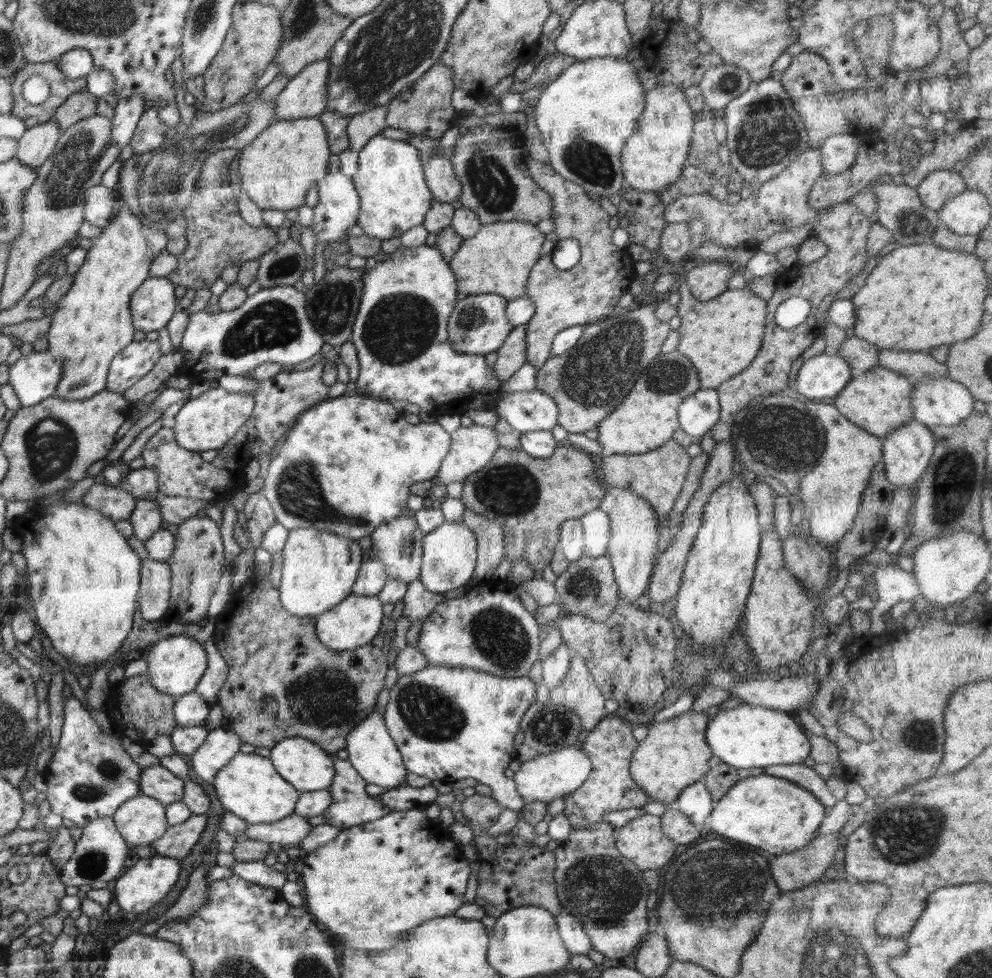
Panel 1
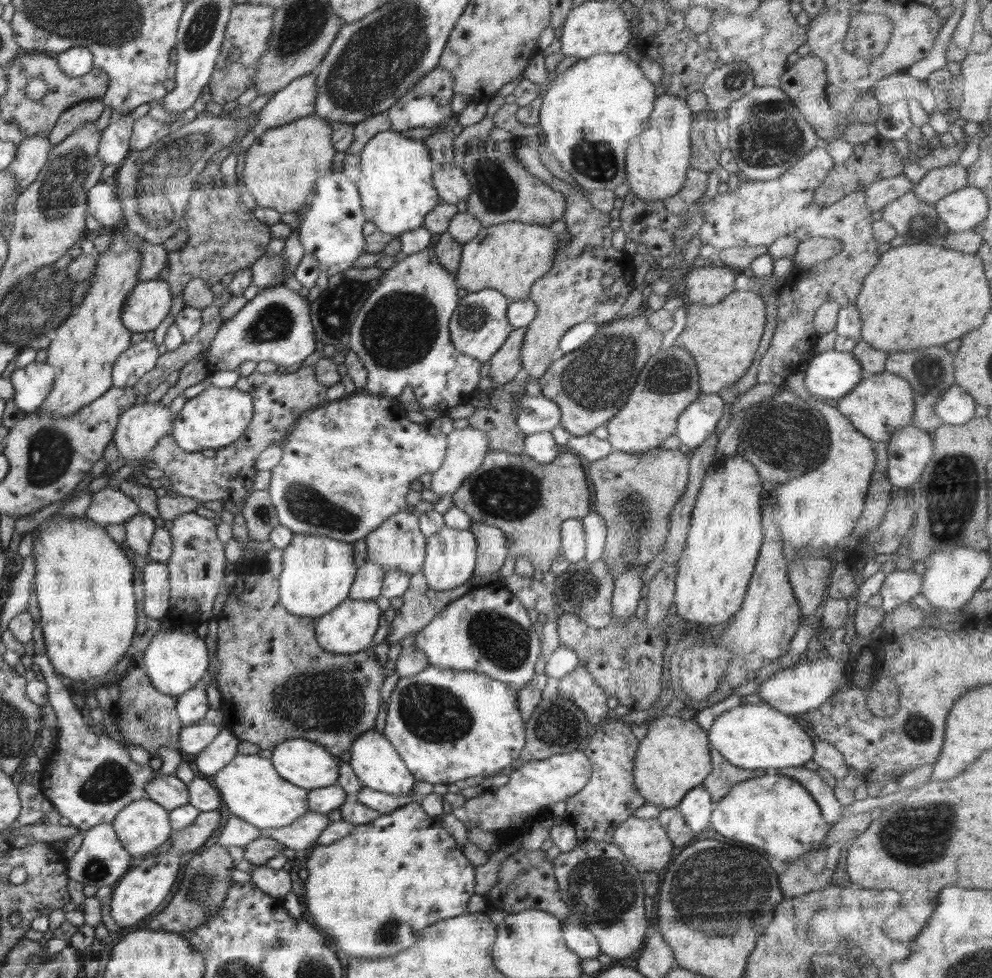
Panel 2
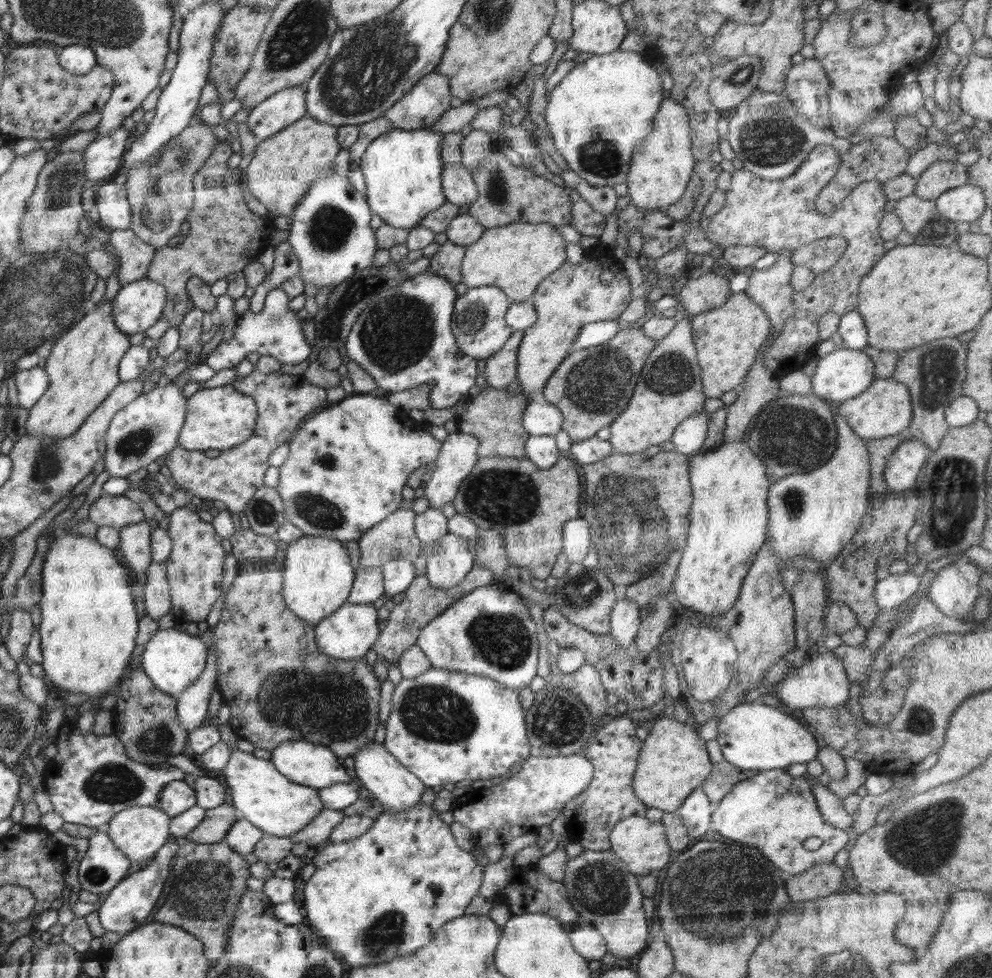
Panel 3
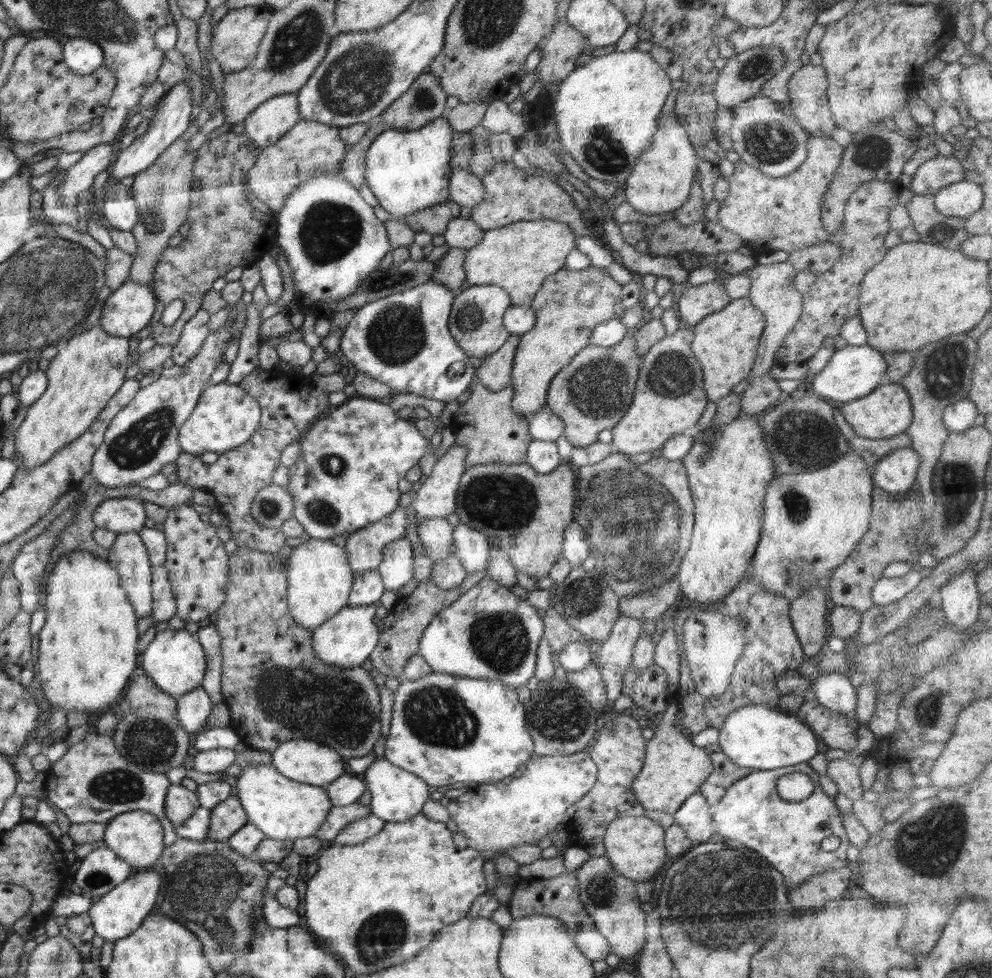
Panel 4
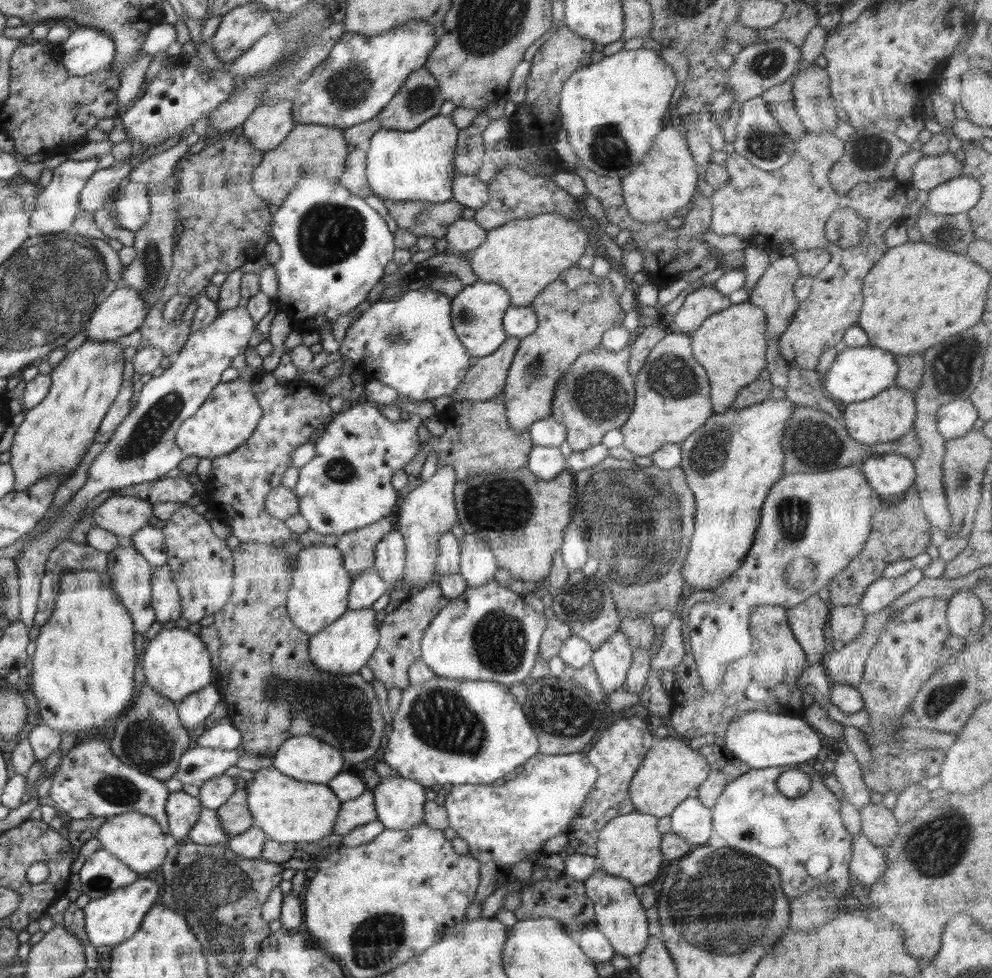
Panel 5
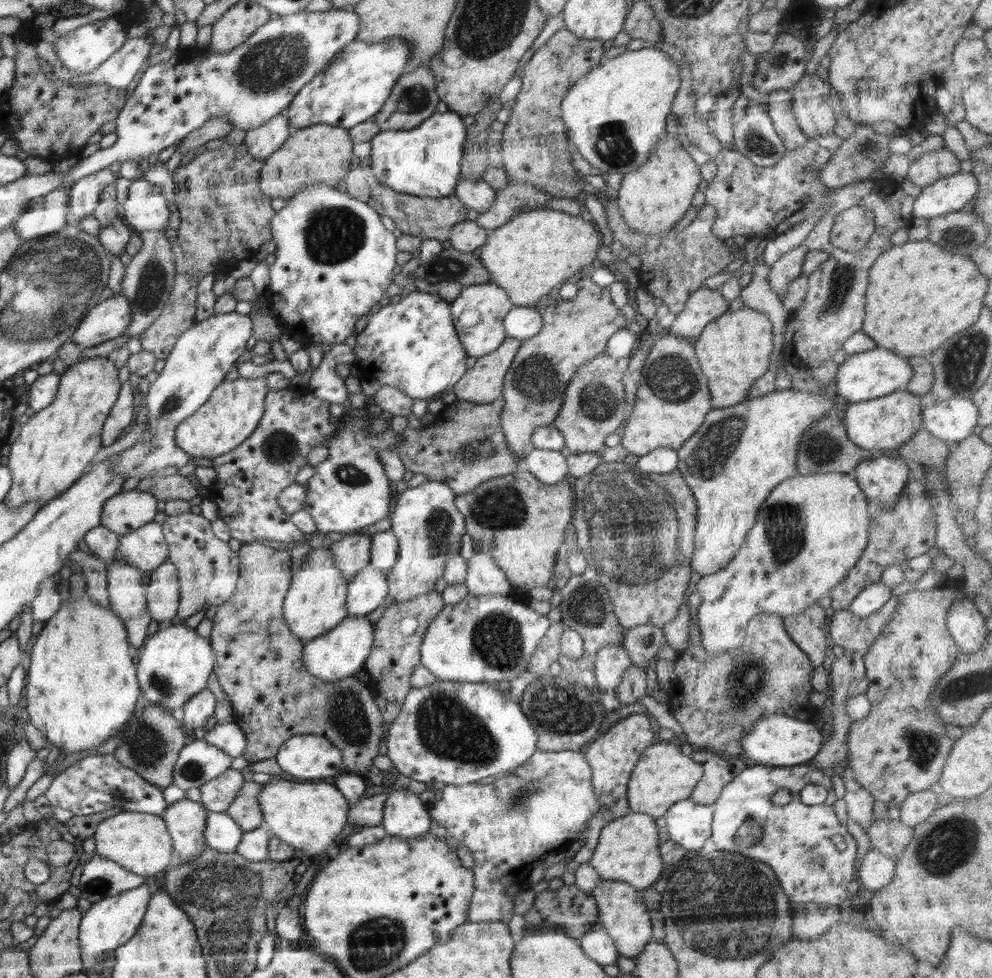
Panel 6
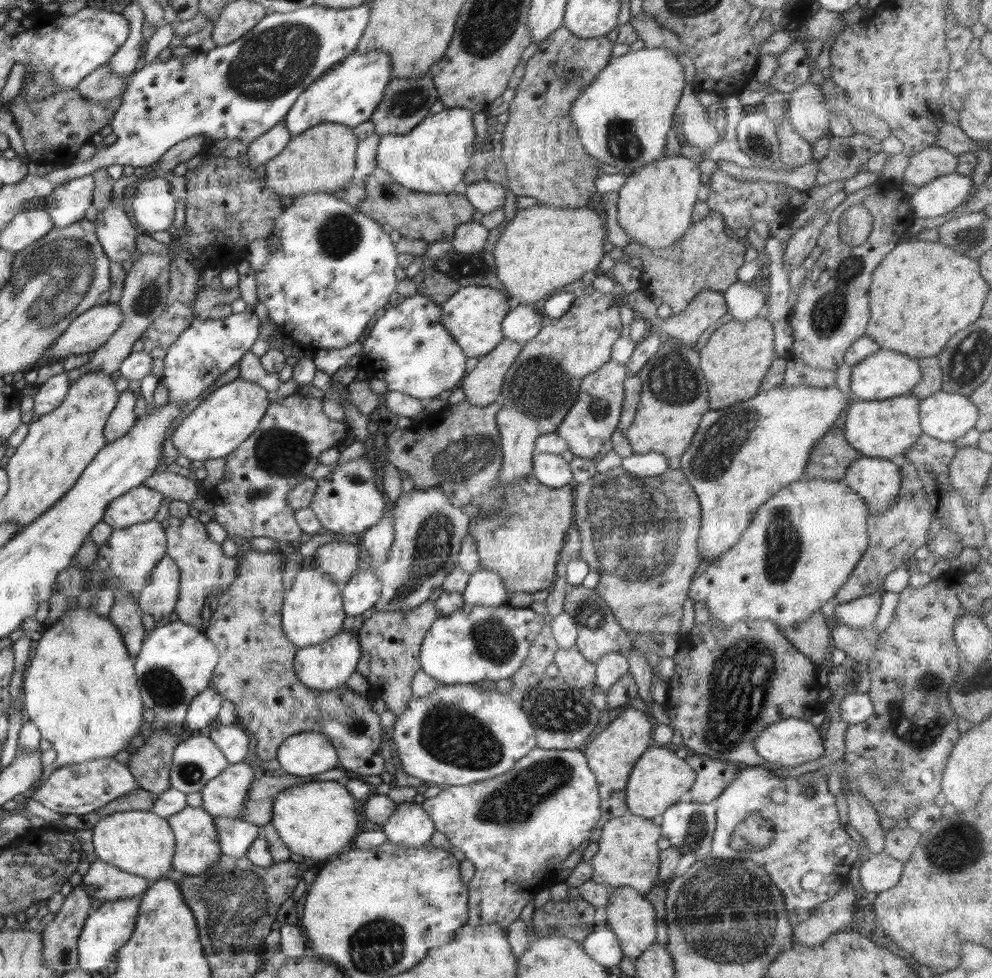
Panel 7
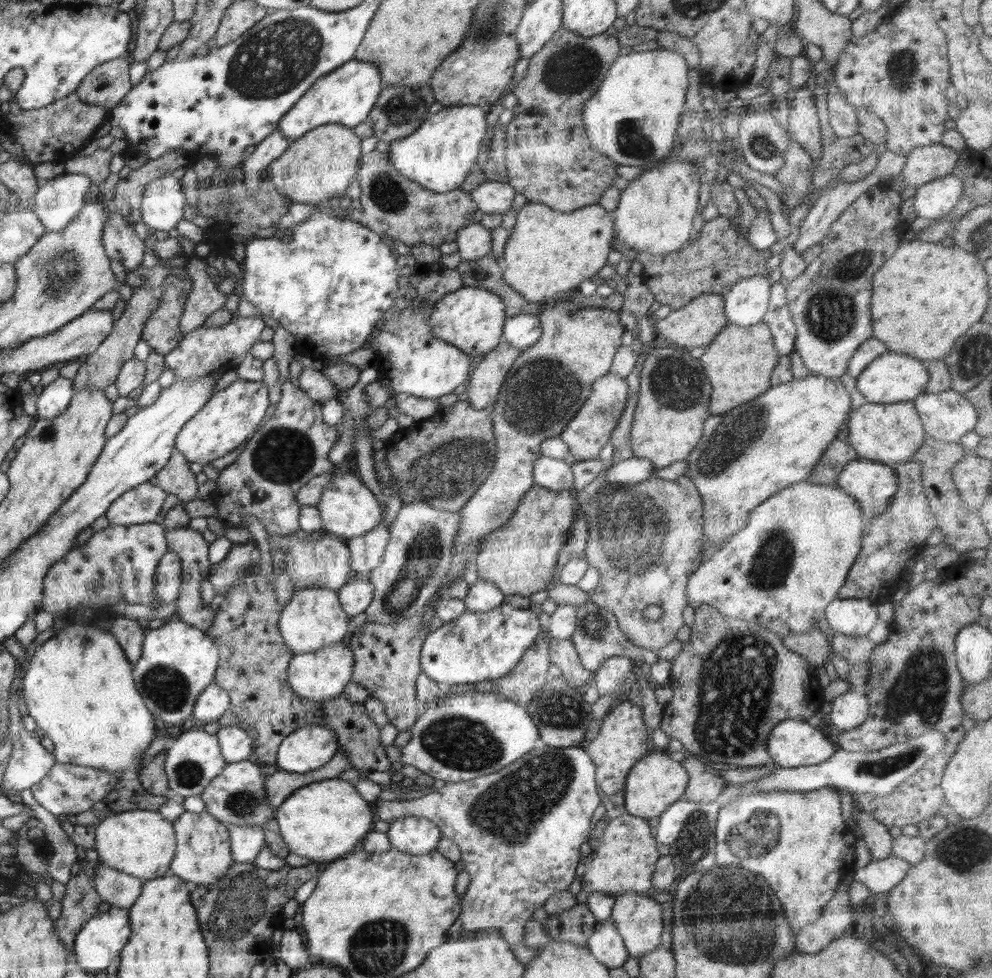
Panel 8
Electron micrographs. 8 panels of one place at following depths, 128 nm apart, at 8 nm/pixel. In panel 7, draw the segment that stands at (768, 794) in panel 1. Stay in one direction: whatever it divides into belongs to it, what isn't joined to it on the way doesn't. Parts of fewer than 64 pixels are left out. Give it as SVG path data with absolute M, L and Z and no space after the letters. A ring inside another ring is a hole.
M752 766L737 774L715 802L716 826L711 856L768 864L764 870L782 890L788 916L796 918L790 920L792 924L806 920L812 908L834 898L848 880L852 865L859 857L860 846L840 824L836 797L828 791L827 780L822 775L804 773L798 778L781 777L760 766ZM808 785L816 791L813 797L803 795ZM776 788L787 792L784 803L774 803L768 797ZM810 872L822 874L822 882L814 890L804 890L800 881Z

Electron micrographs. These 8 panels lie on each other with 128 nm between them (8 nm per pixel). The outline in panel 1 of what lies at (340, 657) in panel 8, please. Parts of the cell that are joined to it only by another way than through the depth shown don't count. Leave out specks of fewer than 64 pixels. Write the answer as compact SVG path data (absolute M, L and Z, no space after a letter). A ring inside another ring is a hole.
M348 595L335 608L316 617L315 631L319 641L335 651L349 651L370 643L383 626L382 606L377 596Z

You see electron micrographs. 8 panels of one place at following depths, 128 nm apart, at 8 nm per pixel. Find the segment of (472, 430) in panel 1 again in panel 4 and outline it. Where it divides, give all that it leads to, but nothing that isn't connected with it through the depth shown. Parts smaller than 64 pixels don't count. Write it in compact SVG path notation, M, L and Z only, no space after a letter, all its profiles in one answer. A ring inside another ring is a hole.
M452 445L438 459L430 476L416 486L416 499L411 506L415 518L446 518L456 510L456 493L465 472L464 462L468 449L464 445Z

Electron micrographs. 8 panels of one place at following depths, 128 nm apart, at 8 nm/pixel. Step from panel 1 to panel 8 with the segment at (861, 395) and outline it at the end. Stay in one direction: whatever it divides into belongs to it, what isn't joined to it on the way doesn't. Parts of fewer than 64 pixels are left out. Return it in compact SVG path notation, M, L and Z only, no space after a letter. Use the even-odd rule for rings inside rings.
M914 401L897 403L865 403L850 412L847 418L848 439L846 441L860 458L894 466L912 461L913 454L928 436L923 429Z

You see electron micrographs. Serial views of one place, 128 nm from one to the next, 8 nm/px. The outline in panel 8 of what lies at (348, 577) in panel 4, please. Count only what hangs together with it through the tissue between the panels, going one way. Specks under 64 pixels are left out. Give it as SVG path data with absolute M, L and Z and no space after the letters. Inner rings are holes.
M310 587L294 591L279 617L279 631L294 654L314 652L336 644L346 636L349 618L342 611L337 591L324 587Z

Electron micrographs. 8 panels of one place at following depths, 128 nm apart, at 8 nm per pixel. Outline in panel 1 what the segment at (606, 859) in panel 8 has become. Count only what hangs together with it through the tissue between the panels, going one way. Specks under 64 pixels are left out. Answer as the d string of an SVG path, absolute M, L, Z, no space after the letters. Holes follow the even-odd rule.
M652 814L636 817L615 831L615 847L640 871L658 870L674 856L677 844L661 829L661 817Z

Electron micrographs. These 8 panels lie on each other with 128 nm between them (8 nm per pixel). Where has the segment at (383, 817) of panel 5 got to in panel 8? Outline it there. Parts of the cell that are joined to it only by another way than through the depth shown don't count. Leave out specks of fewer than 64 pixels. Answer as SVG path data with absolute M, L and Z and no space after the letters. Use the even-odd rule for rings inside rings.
M406 816L392 822L387 834L392 848L415 855L434 851L442 840L438 826L418 816Z

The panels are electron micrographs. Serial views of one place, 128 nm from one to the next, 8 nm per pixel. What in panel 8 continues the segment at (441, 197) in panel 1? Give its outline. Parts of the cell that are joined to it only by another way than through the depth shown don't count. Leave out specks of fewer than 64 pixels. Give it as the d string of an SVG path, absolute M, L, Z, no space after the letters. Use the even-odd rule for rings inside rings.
M487 180L469 192L478 210L484 214L504 214L512 205L518 194L509 182Z

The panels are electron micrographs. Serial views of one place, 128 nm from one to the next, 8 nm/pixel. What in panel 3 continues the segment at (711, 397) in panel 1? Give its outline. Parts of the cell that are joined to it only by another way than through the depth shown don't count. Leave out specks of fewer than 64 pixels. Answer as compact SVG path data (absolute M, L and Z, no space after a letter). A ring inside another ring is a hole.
M704 409L679 422L670 440L676 448L674 451L687 456L698 451L706 440L708 423L709 416Z

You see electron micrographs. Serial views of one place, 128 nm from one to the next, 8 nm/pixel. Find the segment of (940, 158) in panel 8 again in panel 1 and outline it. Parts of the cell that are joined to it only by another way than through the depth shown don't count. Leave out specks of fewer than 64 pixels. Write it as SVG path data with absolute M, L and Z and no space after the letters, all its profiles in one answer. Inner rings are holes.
M950 169L931 172L915 189L921 204L938 212L951 198L967 188L963 177Z

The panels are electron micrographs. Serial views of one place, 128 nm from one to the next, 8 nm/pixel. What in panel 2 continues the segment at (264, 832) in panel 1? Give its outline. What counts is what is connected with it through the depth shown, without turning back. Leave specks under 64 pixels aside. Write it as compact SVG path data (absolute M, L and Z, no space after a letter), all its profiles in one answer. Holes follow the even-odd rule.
M311 811L284 828L266 828L266 836L288 849L304 850L314 848L322 830L330 825L328 814Z

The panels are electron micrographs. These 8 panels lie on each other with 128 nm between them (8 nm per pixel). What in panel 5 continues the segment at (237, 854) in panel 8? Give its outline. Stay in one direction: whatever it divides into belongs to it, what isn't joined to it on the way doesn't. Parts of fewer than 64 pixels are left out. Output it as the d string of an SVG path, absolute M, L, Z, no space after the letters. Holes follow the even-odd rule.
M202 808L198 822L188 832L188 840L195 844L228 844L233 836L224 831L220 817L215 811Z

